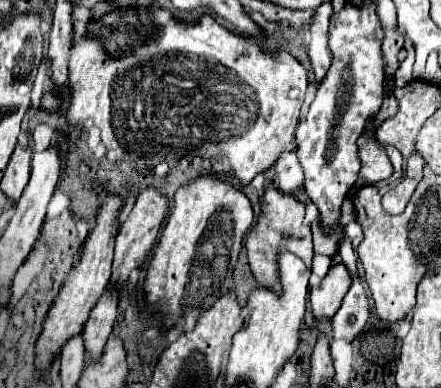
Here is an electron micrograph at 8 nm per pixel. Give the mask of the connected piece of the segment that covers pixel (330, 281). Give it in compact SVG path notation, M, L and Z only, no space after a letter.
M342 263L330 267L322 283L310 291L310 303L316 321L334 317L334 313L340 309L342 297L346 295L350 283L352 283L350 273Z

